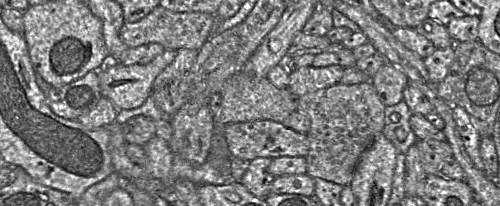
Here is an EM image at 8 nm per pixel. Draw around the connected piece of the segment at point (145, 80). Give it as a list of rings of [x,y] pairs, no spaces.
[[[164,50],[146,65],[107,63],[97,71],[101,97],[106,97],[119,110],[141,106],[152,92],[156,77],[175,56],[175,50]]]

